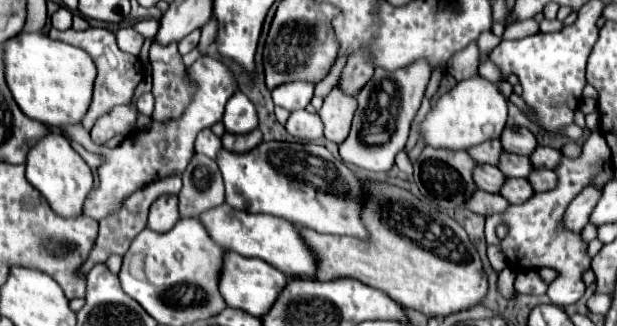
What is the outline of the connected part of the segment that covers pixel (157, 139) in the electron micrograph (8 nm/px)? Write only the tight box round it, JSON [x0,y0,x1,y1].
[62,57,237,221]

